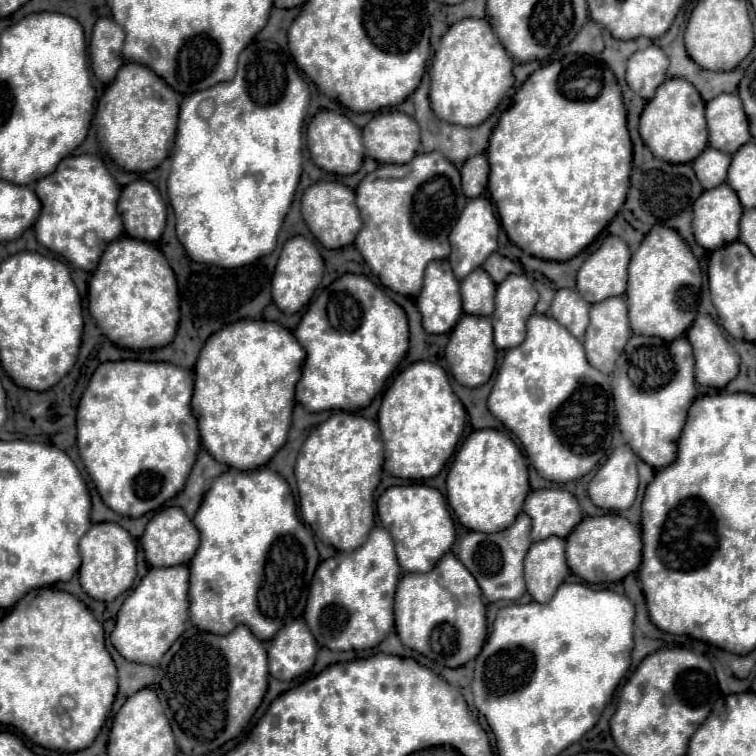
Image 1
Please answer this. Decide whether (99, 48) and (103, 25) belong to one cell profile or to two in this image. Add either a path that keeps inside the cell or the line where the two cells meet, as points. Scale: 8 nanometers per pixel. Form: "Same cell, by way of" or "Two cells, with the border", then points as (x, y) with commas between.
Same cell, by way of (96, 41)

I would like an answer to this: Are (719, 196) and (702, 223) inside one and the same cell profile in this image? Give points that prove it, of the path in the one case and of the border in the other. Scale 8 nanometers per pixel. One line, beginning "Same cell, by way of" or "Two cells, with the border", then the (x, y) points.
Same cell, by way of (710, 215), (702, 222)

